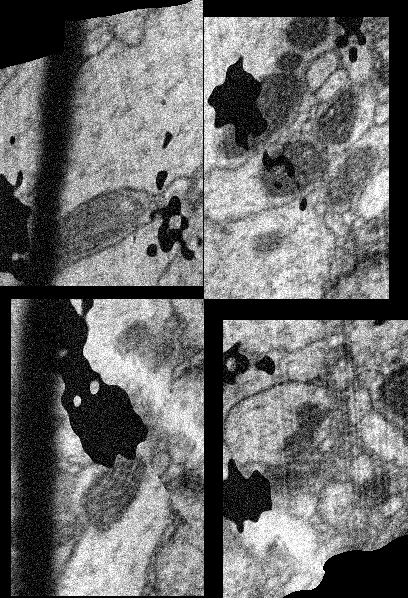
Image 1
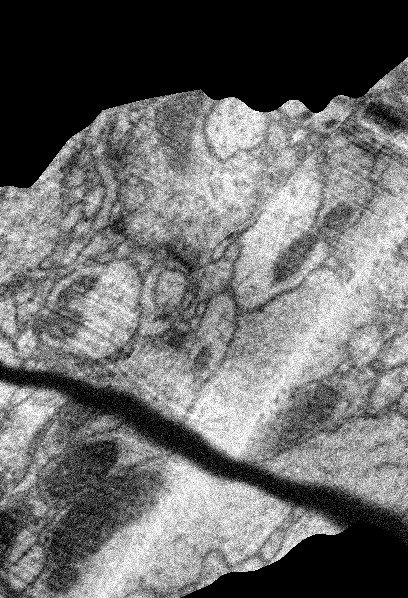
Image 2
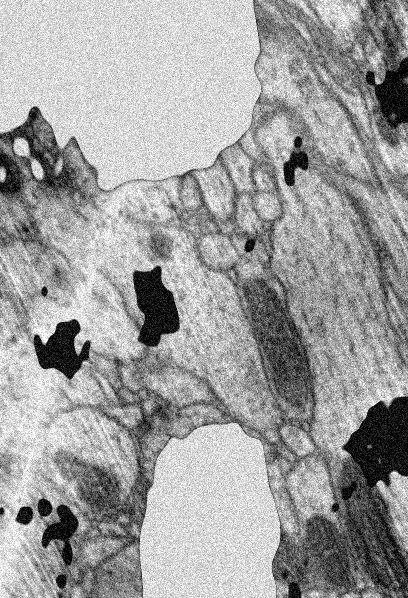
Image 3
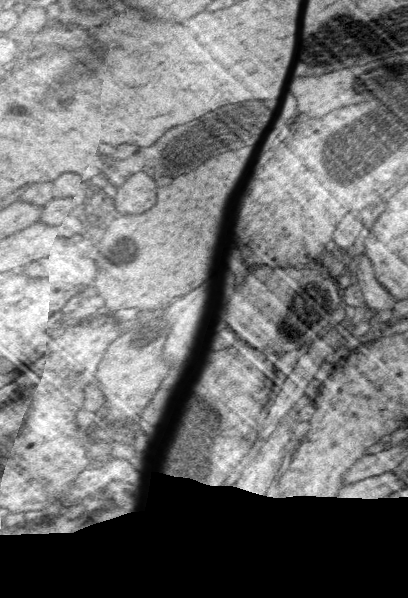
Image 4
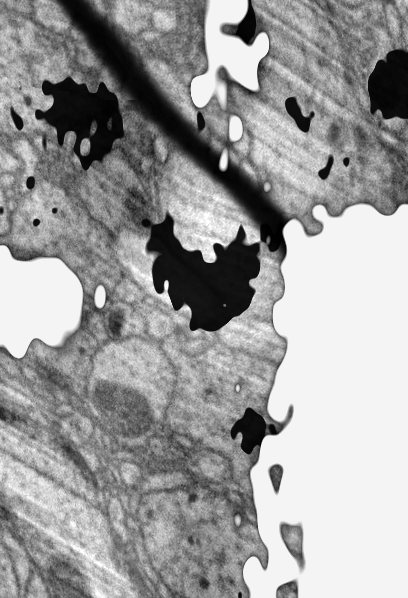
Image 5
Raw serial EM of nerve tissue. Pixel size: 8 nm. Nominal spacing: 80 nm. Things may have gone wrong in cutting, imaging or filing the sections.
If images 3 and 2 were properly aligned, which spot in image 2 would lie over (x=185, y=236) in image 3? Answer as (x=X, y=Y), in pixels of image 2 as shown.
(x=372, y=319)

